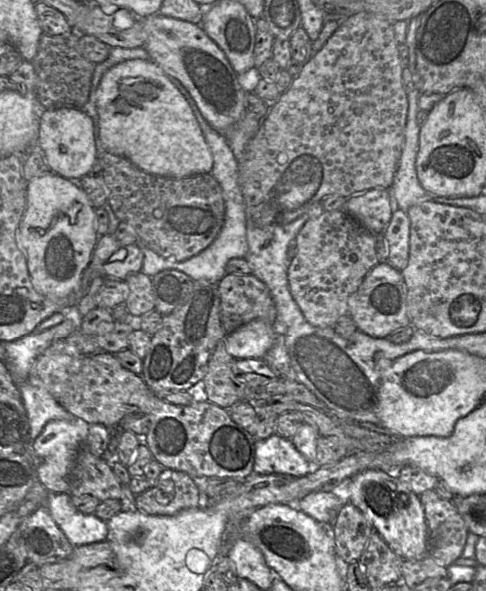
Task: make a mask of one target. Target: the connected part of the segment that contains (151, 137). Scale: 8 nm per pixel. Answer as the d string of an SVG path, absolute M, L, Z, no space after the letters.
M132 59L108 69L97 88L99 137L106 152L122 156L144 172L169 178L210 173L211 151L191 107L169 77L152 61Z

